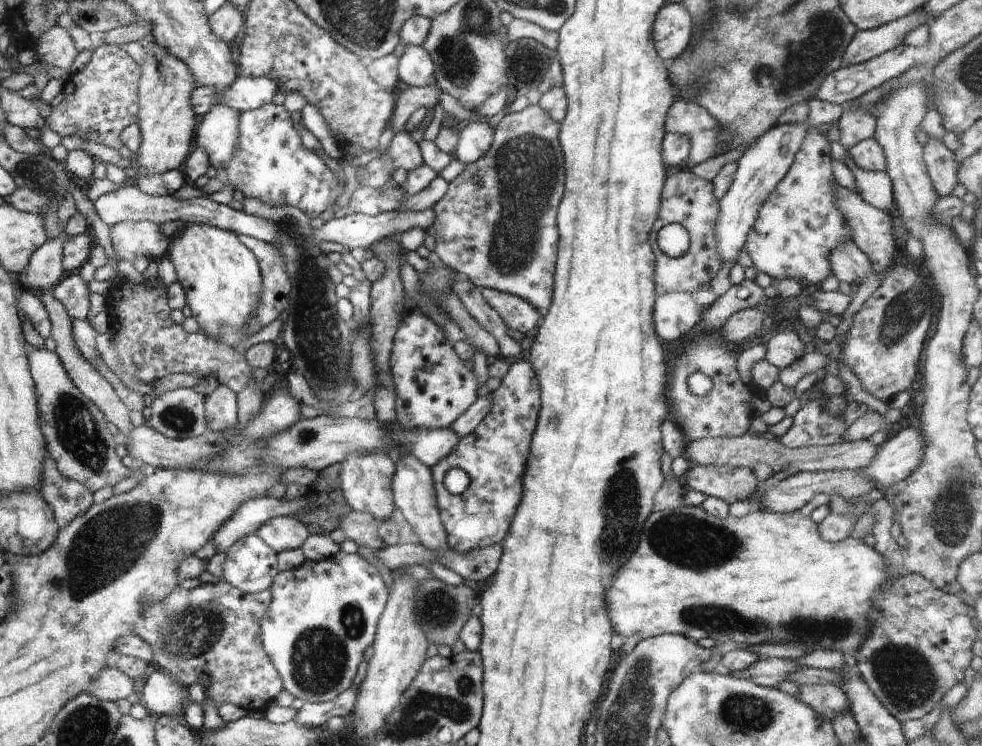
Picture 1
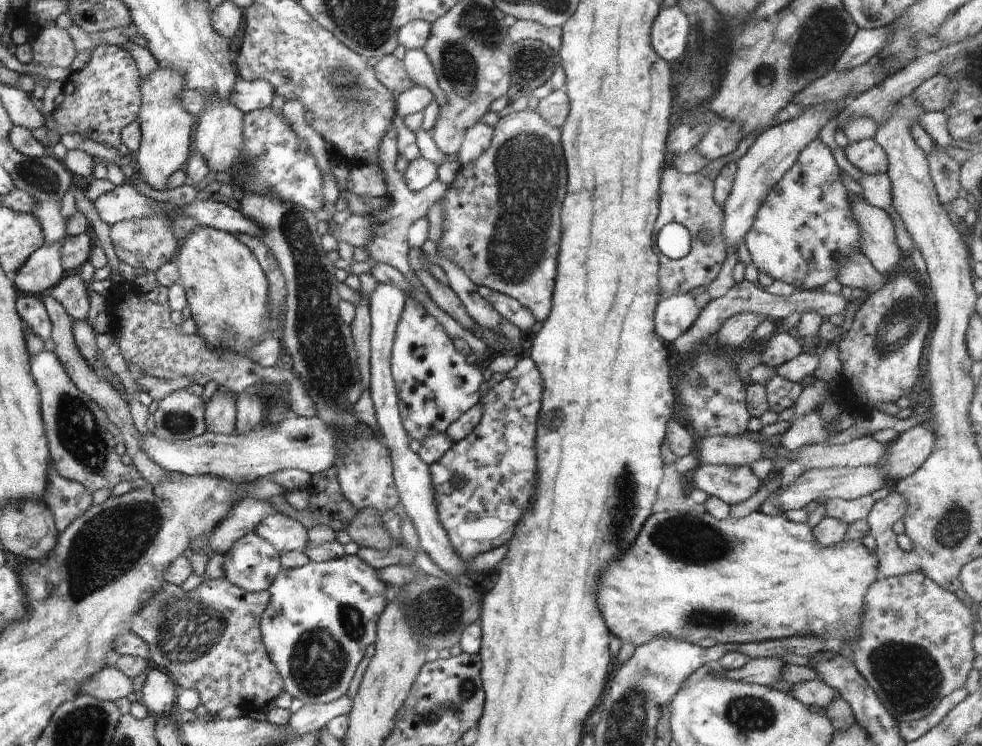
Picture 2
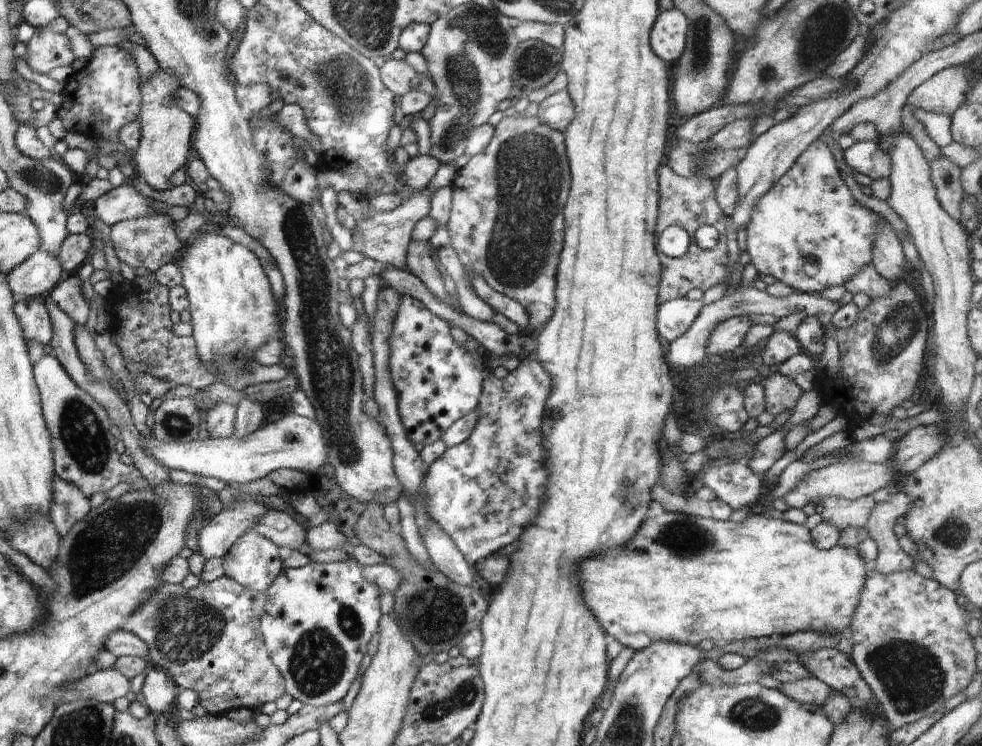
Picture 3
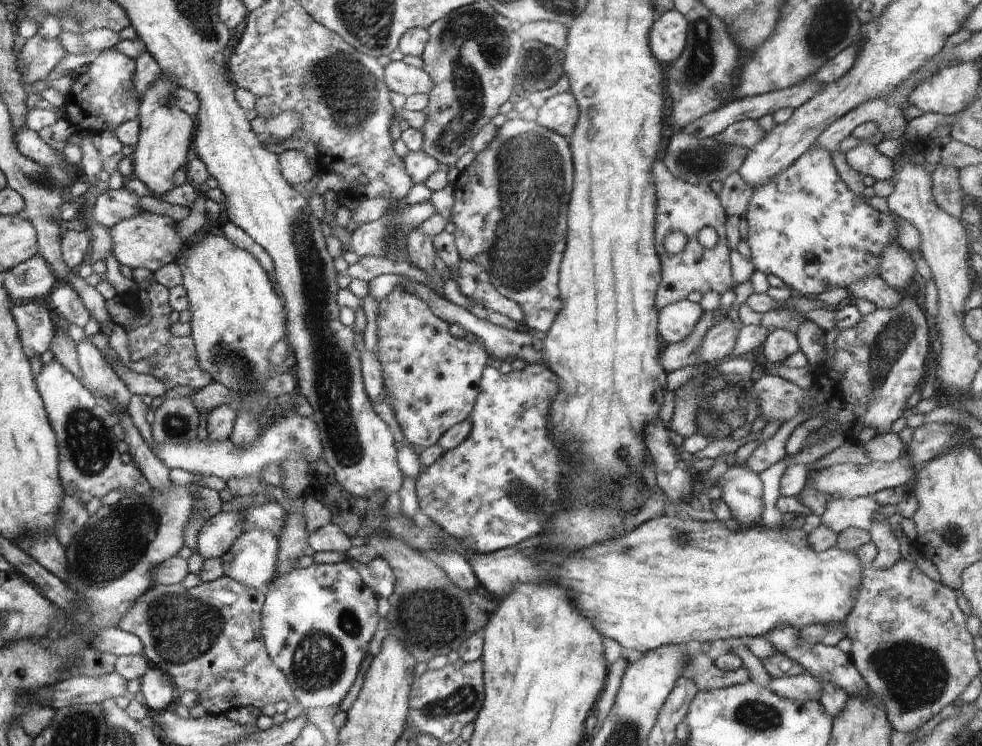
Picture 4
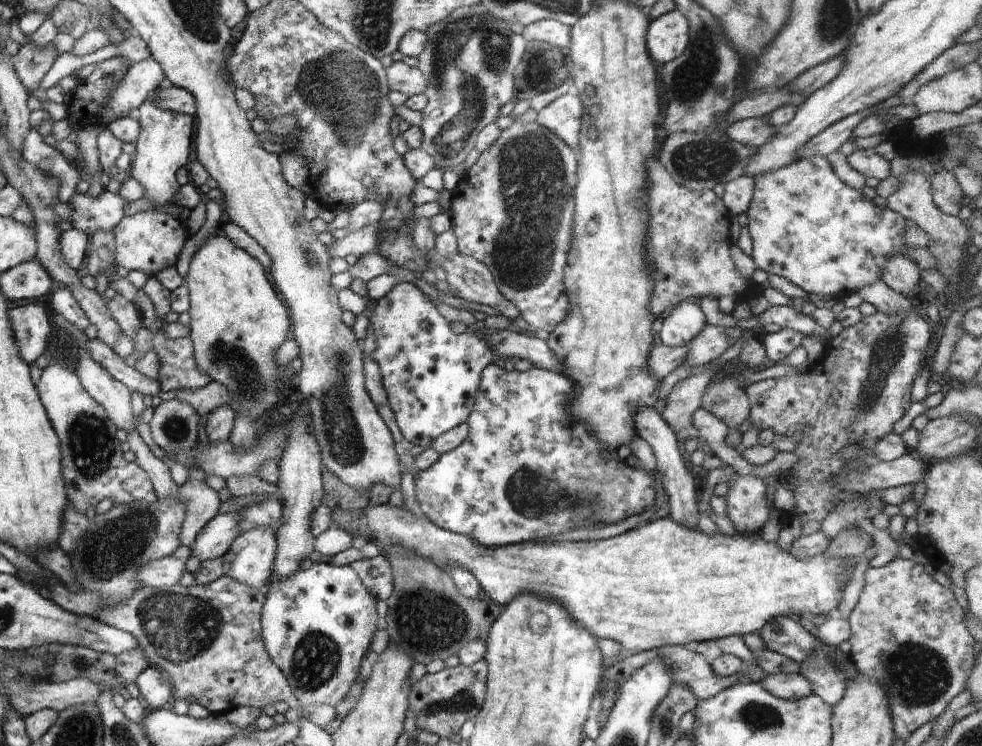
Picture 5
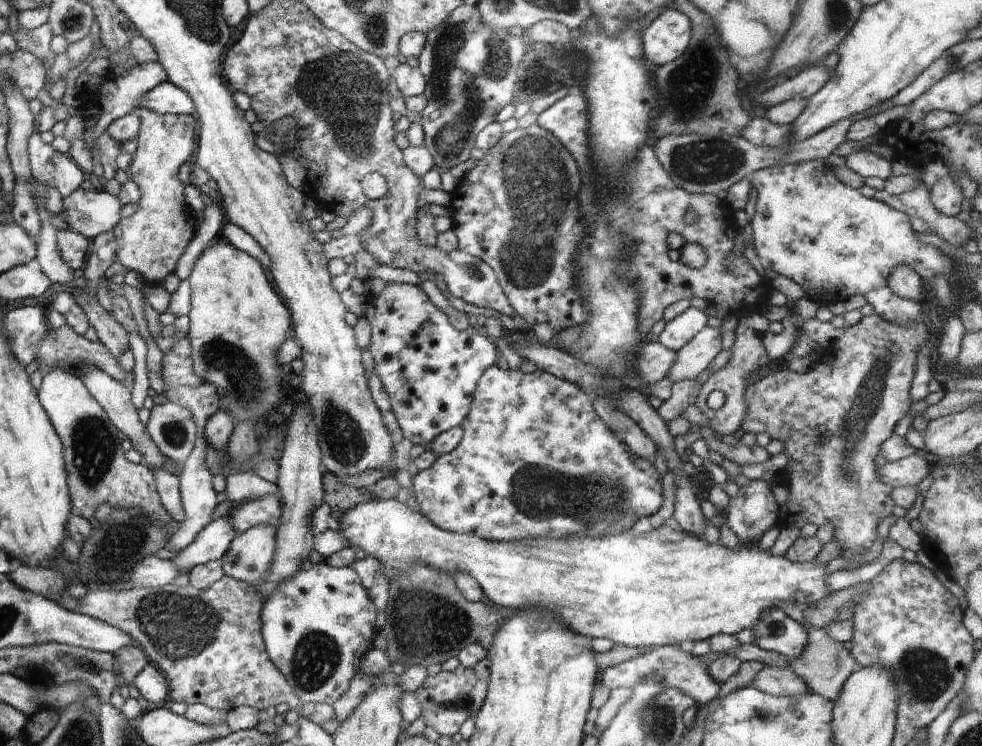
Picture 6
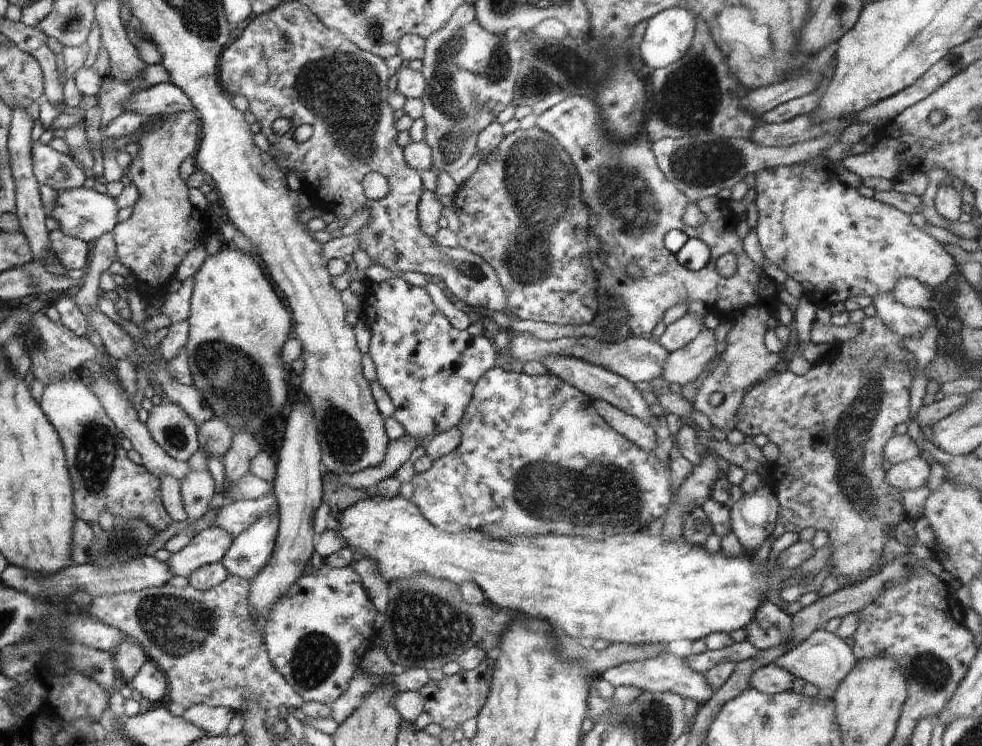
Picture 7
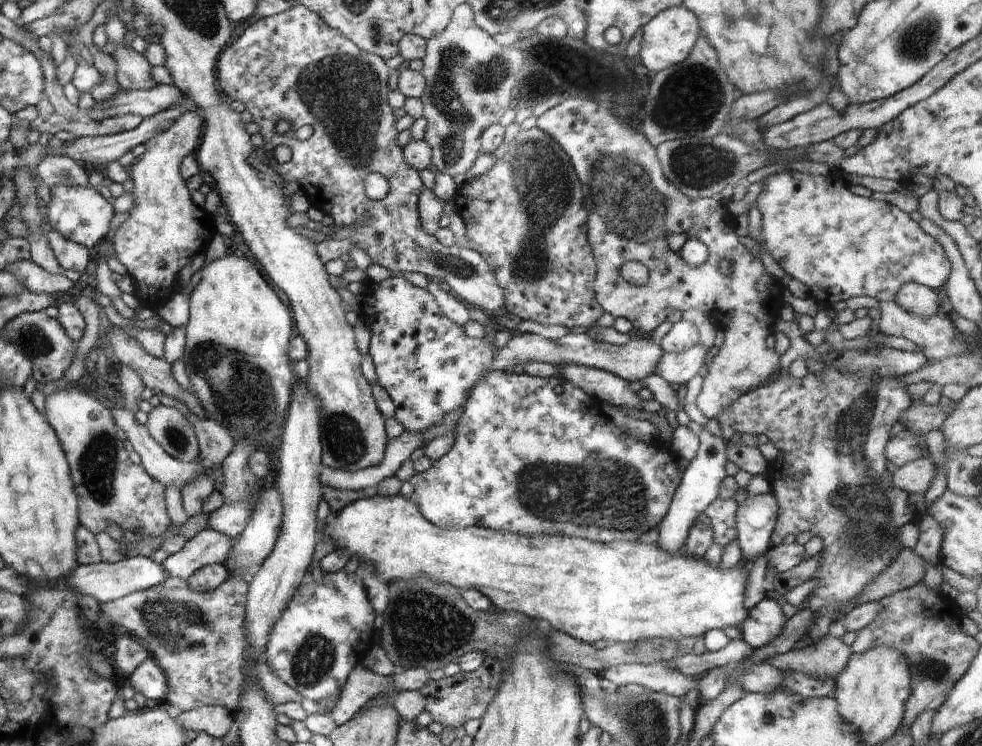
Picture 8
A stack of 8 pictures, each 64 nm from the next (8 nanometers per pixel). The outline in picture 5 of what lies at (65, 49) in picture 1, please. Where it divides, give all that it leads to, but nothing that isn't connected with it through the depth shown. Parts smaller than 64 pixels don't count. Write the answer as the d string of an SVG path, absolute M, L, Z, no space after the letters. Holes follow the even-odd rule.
M23 42L18 52L12 57L12 66L27 91L40 88L40 84L46 73L52 68L52 64L59 56L52 43L46 48L38 48L32 42Z

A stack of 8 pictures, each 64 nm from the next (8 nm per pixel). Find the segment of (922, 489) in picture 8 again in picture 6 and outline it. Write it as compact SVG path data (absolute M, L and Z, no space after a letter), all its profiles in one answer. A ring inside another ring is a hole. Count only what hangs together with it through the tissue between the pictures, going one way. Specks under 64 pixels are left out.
M913 454L878 467L878 476L888 486L915 486L931 472L932 467L922 456Z

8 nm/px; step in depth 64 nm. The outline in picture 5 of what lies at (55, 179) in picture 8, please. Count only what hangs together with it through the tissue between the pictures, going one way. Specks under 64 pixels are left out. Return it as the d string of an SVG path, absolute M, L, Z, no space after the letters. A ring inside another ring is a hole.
M36 127L32 128L28 133L28 136L24 138L24 144L22 144L22 157L28 161L28 164L32 164L34 168L38 168L44 172L44 174L52 174L60 180L60 190L58 190L59 200L65 204L70 203L70 198L76 193L76 186L81 181L80 174L76 167L72 166L72 161L69 161L58 149L44 143L43 136L38 132Z

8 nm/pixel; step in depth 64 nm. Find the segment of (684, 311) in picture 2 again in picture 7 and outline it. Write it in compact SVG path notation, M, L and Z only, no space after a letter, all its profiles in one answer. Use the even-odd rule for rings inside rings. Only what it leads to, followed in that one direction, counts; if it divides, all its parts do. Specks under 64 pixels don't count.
M688 312L673 324L668 325L656 341L666 352L671 353L692 342L702 332L702 328L704 328L702 318Z

